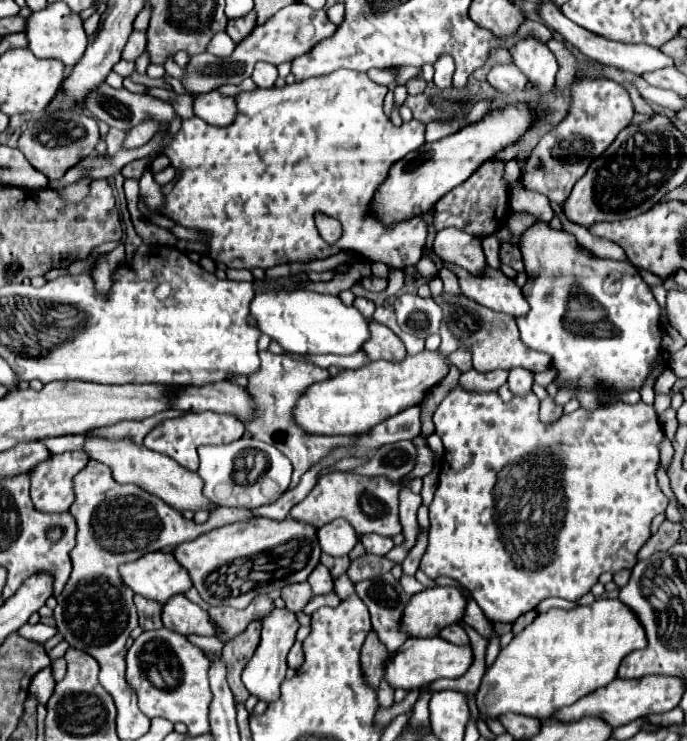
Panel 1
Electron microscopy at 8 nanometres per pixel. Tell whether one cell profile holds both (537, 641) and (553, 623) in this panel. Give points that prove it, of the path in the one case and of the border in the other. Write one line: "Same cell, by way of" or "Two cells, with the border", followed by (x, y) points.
Same cell, by way of (543, 632)

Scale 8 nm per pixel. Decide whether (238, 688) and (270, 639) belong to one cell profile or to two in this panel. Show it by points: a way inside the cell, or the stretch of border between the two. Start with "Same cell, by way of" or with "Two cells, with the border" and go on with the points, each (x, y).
Two cells, with the border (250, 696), (243, 683), (242, 674), (247, 663), (253, 658), (257, 650), (262, 629), (260, 620)

